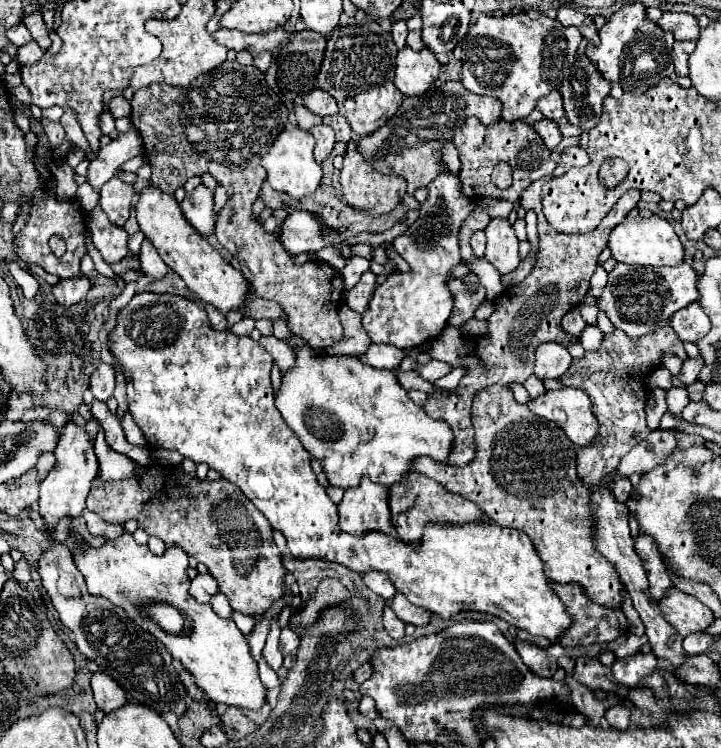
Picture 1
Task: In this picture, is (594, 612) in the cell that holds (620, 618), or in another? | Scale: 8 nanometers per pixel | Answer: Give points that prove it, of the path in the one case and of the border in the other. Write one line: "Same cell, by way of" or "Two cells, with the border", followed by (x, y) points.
Same cell, by way of (620, 616)

